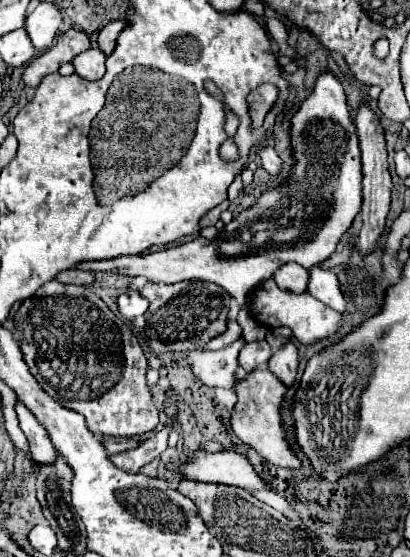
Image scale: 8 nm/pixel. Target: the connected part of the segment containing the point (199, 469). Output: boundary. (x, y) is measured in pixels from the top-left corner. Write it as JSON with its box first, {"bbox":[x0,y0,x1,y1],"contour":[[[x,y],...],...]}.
{"bbox":[165,438,271,491],"contour":[[[203,438],[202,443],[197,449],[193,451],[191,459],[185,461],[185,463],[167,463],[165,467],[173,473],[179,473],[183,479],[193,479],[193,481],[215,481],[215,483],[225,483],[225,485],[237,485],[237,487],[243,487],[247,491],[261,491],[261,489],[271,489],[257,473],[255,469],[251,467],[251,463],[247,461],[245,455],[237,453],[237,451],[223,451],[223,453],[209,453],[203,449],[203,443],[206,441]]]}

